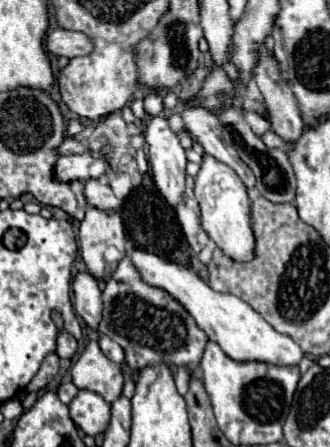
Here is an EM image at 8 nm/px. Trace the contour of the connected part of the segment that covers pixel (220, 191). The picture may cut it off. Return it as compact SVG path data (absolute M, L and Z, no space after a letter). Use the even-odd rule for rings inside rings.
M203 154L201 170L195 176L195 196L201 208L201 226L203 230L213 238L213 242L233 260L245 262L253 258L253 248L255 248L255 238L251 232L251 220L249 220L249 198L247 198L247 188L227 168L227 164L215 160L213 156Z

